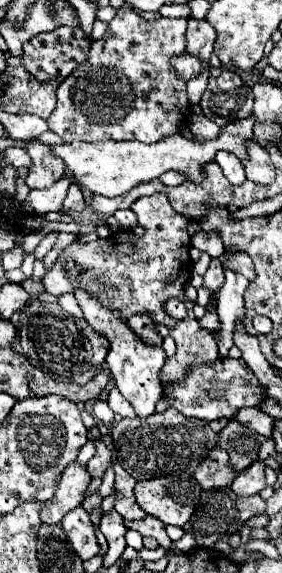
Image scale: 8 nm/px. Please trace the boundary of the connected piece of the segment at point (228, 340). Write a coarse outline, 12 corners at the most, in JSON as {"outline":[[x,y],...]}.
{"outline":[[224,266],[226,282],[216,304],[222,328],[220,358],[226,358],[236,320],[244,318],[242,294],[250,284]]}

